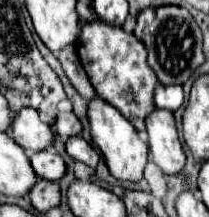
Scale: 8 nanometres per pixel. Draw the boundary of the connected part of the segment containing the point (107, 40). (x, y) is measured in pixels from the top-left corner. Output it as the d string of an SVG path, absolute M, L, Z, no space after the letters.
M95 19L83 25L81 35L77 39L77 53L97 95L117 107L143 135L145 117L155 109L153 89L157 85L155 71L151 71L151 67L147 65L147 51L143 43L139 43L133 33L127 33L121 27L113 27L105 21Z

